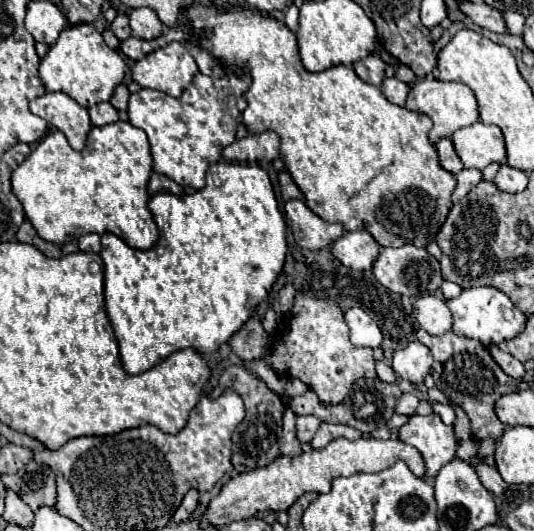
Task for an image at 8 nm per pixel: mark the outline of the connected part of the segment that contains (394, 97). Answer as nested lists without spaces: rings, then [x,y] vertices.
[[[392,77],[392,79],[384,79],[380,89],[382,89],[382,93],[386,95],[388,101],[392,101],[396,105],[404,105],[404,101],[408,97],[408,91],[410,91],[410,85],[406,85],[404,81]]]

